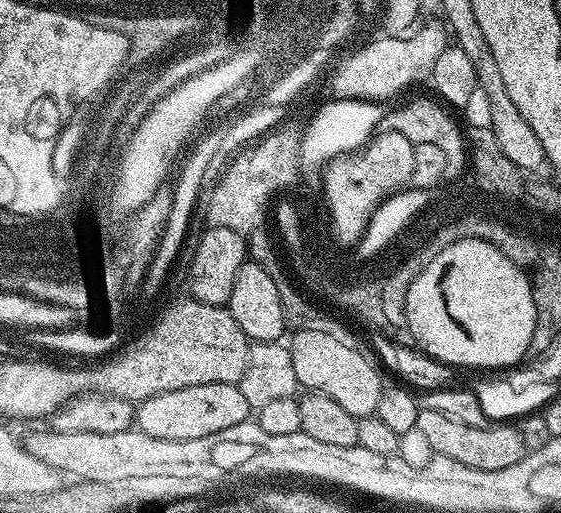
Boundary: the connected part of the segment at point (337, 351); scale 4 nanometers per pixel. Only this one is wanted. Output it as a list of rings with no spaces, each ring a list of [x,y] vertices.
[[[297,329],[293,334],[293,342],[289,341],[287,346],[291,363],[294,364],[295,379],[302,390],[322,393],[335,399],[343,411],[356,418],[376,414],[383,382],[380,371],[369,362],[369,357],[363,350],[344,341],[343,336],[329,334],[325,330]]]

